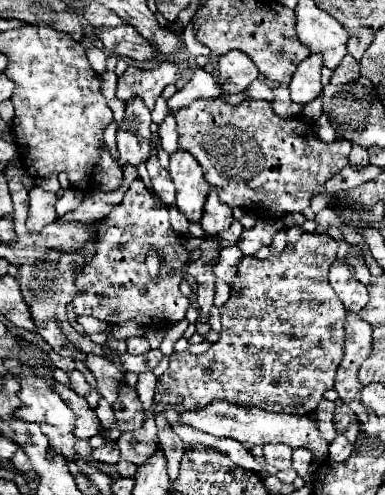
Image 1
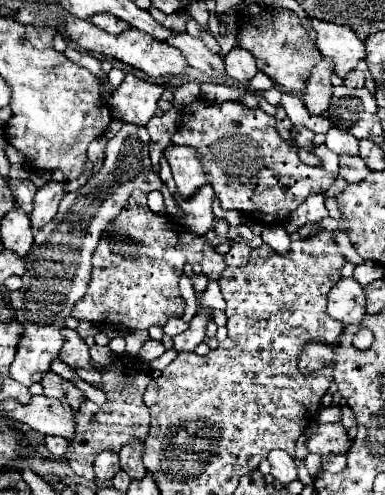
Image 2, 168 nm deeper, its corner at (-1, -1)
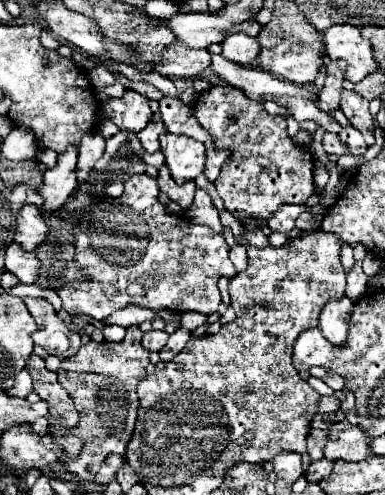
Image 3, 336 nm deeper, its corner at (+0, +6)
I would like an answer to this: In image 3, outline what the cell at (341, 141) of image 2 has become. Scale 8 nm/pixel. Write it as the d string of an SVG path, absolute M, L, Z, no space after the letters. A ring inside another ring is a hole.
M212 55L210 69L212 69L222 81L226 81L228 85L232 85L232 87L244 91L246 97L250 97L252 101L272 99L272 101L276 101L278 105L288 107L298 121L304 121L304 119L310 119L310 117L312 117L312 121L316 121L318 125L322 125L322 127L328 129L328 131L342 131L342 129L336 125L336 121L334 121L328 113L318 111L318 107L314 105L314 101L316 101L316 93L314 93L314 91L308 91L308 89L304 89L304 87L300 87L300 85L294 85L294 83L288 83L288 81L280 81L280 79L268 75L266 71L262 71L262 69L258 69L258 67L254 67L254 69L240 67L240 65L236 65L236 63L232 63L232 61L226 61L222 55ZM310 109L314 109L314 111L310 113ZM334 127L338 127L338 129L334 129Z

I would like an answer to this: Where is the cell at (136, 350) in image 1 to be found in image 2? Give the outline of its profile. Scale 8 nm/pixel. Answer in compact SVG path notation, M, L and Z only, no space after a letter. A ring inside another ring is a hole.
M149 338L149 340L141 346L139 358L141 358L143 362L151 362L151 360L159 358L163 352L165 352L165 346L163 346L161 342L157 342L157 340L151 340L151 338Z

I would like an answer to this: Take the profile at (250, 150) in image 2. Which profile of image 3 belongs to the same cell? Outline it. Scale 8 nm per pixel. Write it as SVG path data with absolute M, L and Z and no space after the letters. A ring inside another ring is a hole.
M216 85L196 99L194 117L210 133L216 149L230 151L216 179L216 191L224 207L240 221L266 221L280 205L302 205L314 195L314 157L288 137L282 115L266 113L260 103L250 101L242 91L230 89L230 85Z

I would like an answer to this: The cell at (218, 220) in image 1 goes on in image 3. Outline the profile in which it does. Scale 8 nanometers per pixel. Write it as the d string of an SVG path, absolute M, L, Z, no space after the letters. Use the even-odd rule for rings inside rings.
M166 165L158 171L158 185L160 185L160 191L164 191L172 201L176 201L182 209L190 209L192 203L194 203L194 193L196 193L196 183L194 181L188 181L184 185L178 185L170 171L166 169Z

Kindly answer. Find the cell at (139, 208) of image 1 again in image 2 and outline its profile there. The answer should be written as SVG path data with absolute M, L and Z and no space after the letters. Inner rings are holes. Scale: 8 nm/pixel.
M131 192L131 200L127 200L121 214L102 236L93 252L93 274L87 294L71 310L71 316L77 320L89 320L93 324L105 324L107 320L127 330L149 330L155 324L163 326L171 316L181 318L185 312L185 300L177 286L185 264L193 266L199 262L201 274L209 280L219 280L227 268L224 255L215 246L191 236L187 228L179 228L177 220L171 218L169 226L167 218L151 212L145 192Z

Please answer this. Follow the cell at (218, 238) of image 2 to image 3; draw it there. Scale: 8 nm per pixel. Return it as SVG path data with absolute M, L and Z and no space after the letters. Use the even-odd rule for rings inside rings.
M198 189L194 205L186 211L186 219L192 221L192 223L198 223L198 225L206 225L214 233L222 233L224 231L224 227L220 223L220 217L218 217L218 211L212 205L212 199L210 199L210 195L204 189Z

